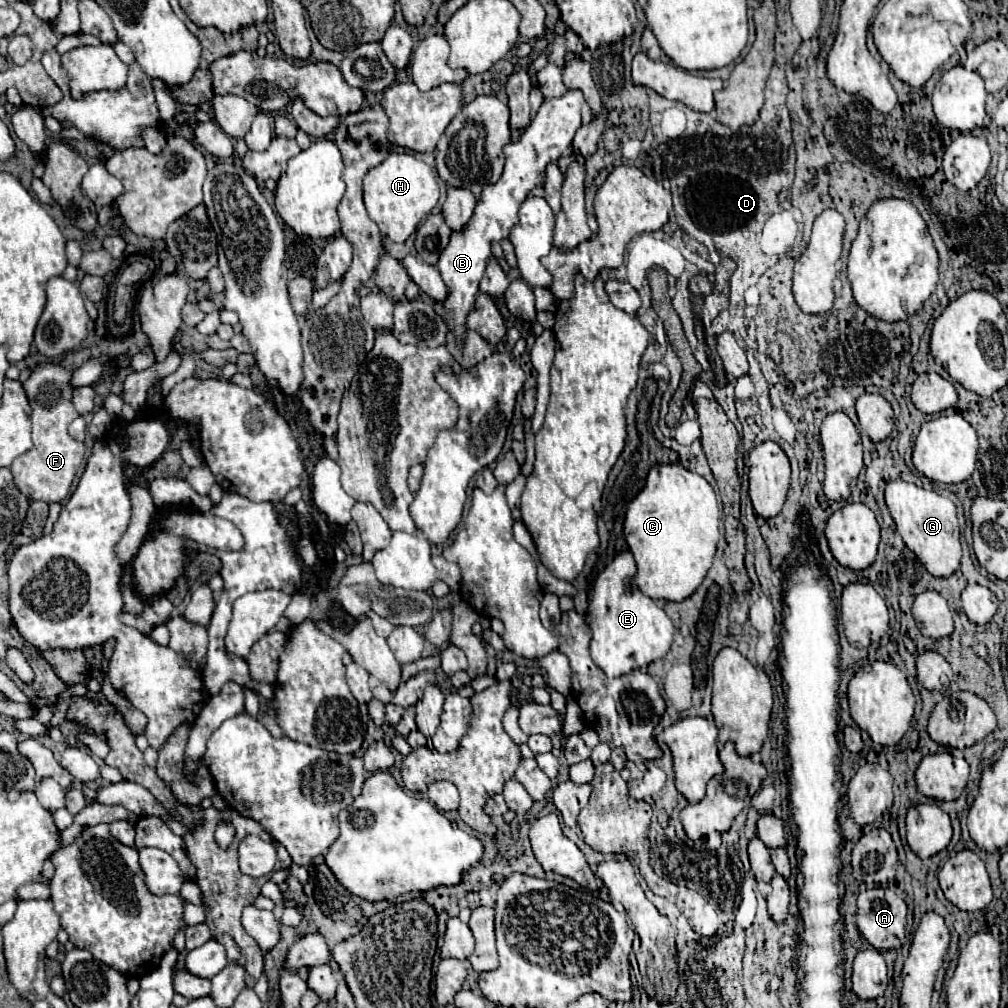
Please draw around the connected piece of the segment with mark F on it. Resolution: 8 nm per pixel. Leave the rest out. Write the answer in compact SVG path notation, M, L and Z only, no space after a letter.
M46 363L34 369L30 379L24 383L32 405L34 447L28 453L16 457L10 471L14 475L14 483L30 501L40 499L46 503L62 503L64 497L70 493L70 485L86 451L84 443L78 443L68 435L70 421L78 417L72 405L72 387L68 383L70 375L72 371L62 369L56 363Z

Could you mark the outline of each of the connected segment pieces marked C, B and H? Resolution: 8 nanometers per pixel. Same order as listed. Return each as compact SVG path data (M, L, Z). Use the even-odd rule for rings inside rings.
M680 463L652 467L646 487L628 505L624 535L638 565L634 583L640 591L654 601L684 601L704 581L720 539L720 505L712 485Z
M566 91L562 97L544 101L534 121L522 131L522 135L504 147L506 163L504 163L502 177L496 183L486 185L482 189L482 195L466 227L460 231L452 231L450 243L440 255L438 271L450 289L450 295L444 301L444 305L446 309L450 309L450 319L458 339L462 339L464 335L466 315L470 313L470 309L474 309L478 285L484 275L486 263L492 255L492 243L502 243L502 239L510 235L510 229L518 223L520 205L530 195L530 191L542 183L546 165L558 161L560 155L572 145L574 133L582 125L580 121L582 103L584 103L584 97L578 91Z
M390 153L364 177L364 203L380 231L388 239L404 243L438 203L436 175L424 161L418 161L410 153Z

